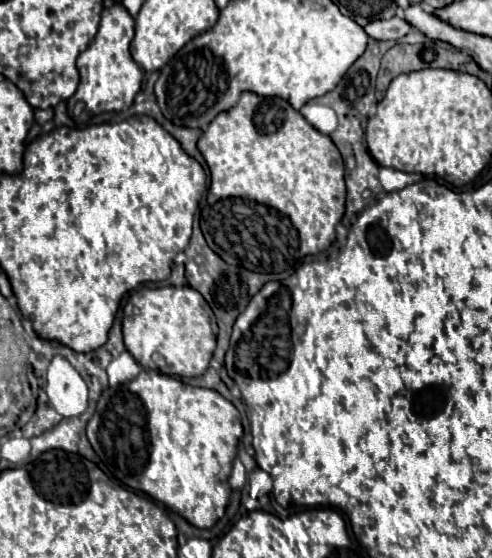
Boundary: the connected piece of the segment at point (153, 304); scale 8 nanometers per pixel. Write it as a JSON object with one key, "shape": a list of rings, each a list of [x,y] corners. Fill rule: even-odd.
{"shape":[[[164,286],[164,288],[140,288],[130,294],[124,304],[122,320],[126,350],[140,362],[142,368],[162,370],[170,376],[192,378],[206,372],[212,352],[216,348],[216,318],[202,294],[190,286]],[[160,354],[166,366],[156,366],[152,356]]]}

